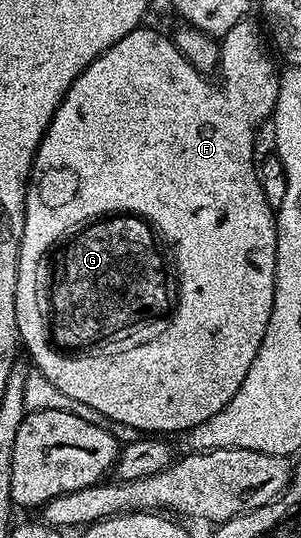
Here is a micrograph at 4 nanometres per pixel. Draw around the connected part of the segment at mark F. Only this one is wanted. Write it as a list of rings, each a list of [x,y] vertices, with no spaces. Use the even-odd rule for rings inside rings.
[[[246,18],[240,20],[220,41],[221,45],[221,63],[219,73],[221,72],[221,85],[212,84],[210,77],[206,73],[195,70],[183,54],[173,44],[168,35],[156,32],[153,28],[142,26],[137,28],[131,34],[119,38],[115,46],[111,46],[91,66],[87,66],[71,82],[67,94],[59,102],[43,138],[39,142],[37,157],[33,160],[33,172],[35,179],[25,189],[25,217],[23,218],[23,238],[19,242],[19,256],[25,256],[27,248],[33,250],[33,256],[43,256],[45,248],[53,239],[62,233],[67,234],[75,222],[83,218],[92,216],[97,212],[106,212],[109,208],[138,208],[145,212],[145,216],[153,216],[165,232],[169,232],[169,240],[177,244],[175,250],[176,260],[180,260],[183,271],[183,301],[179,306],[179,311],[163,327],[163,335],[146,348],[133,348],[133,352],[125,352],[125,356],[103,356],[102,360],[92,360],[83,358],[81,360],[65,360],[65,356],[57,356],[53,348],[49,348],[49,338],[44,333],[46,322],[43,322],[35,314],[35,324],[37,324],[37,334],[41,338],[41,348],[35,348],[35,354],[30,354],[28,359],[32,367],[44,374],[51,380],[52,385],[58,390],[63,390],[70,398],[83,402],[83,406],[90,413],[98,412],[101,416],[106,416],[109,420],[114,420],[117,424],[126,424],[129,428],[138,428],[141,434],[180,434],[186,432],[189,428],[199,426],[207,422],[243,386],[243,378],[247,378],[247,370],[251,362],[255,362],[259,346],[263,342],[263,334],[267,330],[267,322],[271,318],[271,306],[273,305],[273,287],[275,286],[275,266],[277,265],[277,217],[274,208],[269,205],[267,198],[263,198],[263,186],[257,177],[258,161],[253,160],[253,139],[257,136],[257,127],[261,123],[268,121],[273,114],[273,107],[279,98],[279,86],[281,78],[279,75],[278,61],[267,43],[266,33],[262,25],[256,19]]]

